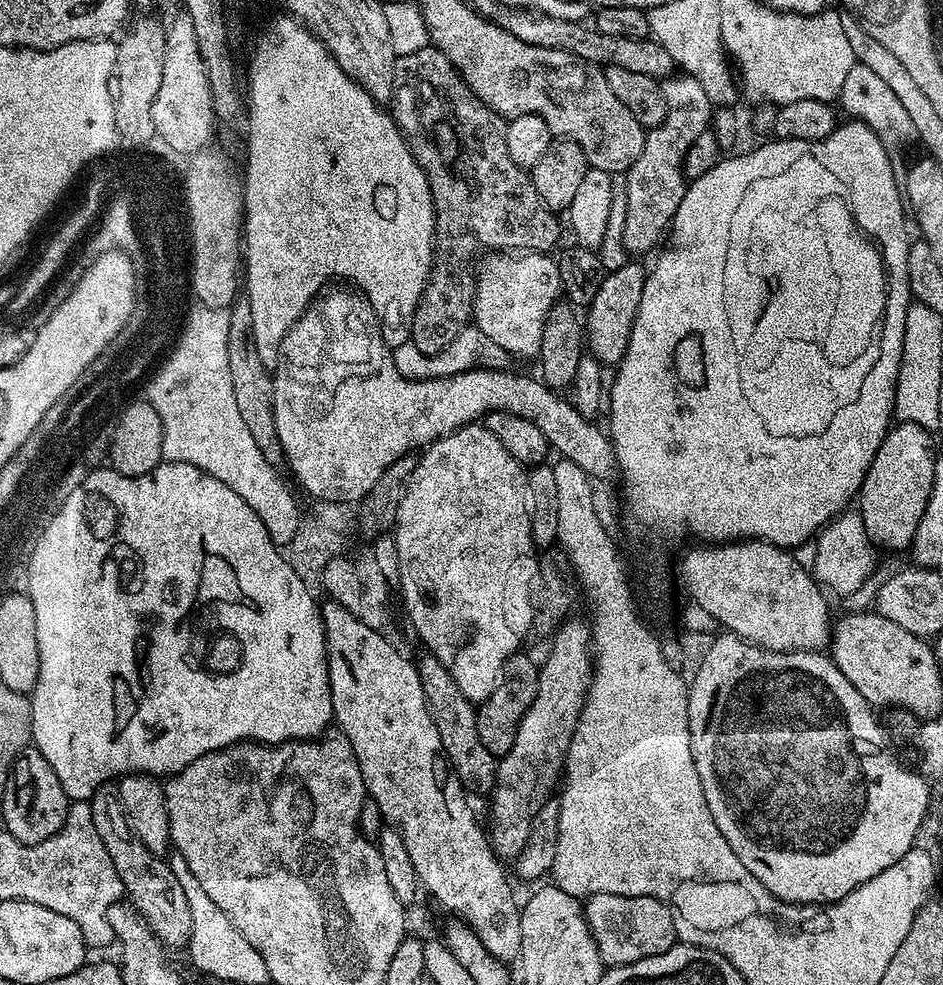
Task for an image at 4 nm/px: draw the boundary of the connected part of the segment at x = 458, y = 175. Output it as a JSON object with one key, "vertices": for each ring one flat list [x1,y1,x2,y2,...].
{"vertices":[[429,46,422,50,414,50,414,54,396,57,394,94,390,101,390,111,393,120,399,126,401,134,408,144,408,149,414,154,418,166,422,166,426,178,430,182,432,201,436,211,436,242,432,249,432,269,428,275,428,285,424,287,424,293,418,302,416,313,412,319,410,340,411,343,418,346,418,350,422,350,422,354,438,354,443,348,450,346,450,342,454,342,454,338,458,338,461,330,473,319,472,302,476,298,476,277,474,275,474,264,472,268,472,259,476,255,479,257,485,250,495,250,500,254,512,254,517,250,551,253,553,251,551,248,560,240,560,224,556,221,559,219,554,215,552,209,546,207,542,202,538,190,534,190,529,173,525,169,520,168,518,162,514,162,514,158,510,158,510,150,506,150,506,130,508,125,505,117,498,115,494,110,490,110,490,106,486,106,486,102,482,102,474,94,474,90,470,90,470,86,466,86,466,82,460,77,459,70,452,65,450,58,446,58,446,54,442,54,438,49]]}

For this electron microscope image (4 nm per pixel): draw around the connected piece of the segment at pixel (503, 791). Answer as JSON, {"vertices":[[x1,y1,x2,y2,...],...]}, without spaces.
{"vertices":[[587,619,564,620,551,637,550,643,552,643,552,649,549,650,544,664,542,660,538,668,536,697,518,726,518,734,514,734,514,746,510,746,510,750,499,757,496,765,496,784,490,793,493,824,493,828,490,828,492,849,497,856,508,862,515,861,520,855,520,851,532,836,532,823,538,810,542,810,544,803,557,791,561,783,572,731,576,729,576,723,582,714,582,706,588,693,588,683,592,680,594,660,590,655,590,624]]}

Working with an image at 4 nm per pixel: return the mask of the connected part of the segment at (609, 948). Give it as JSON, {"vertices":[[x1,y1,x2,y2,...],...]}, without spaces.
{"vertices":[[594,894,583,901,584,917,605,965,633,964,670,950,678,942,673,909,658,898]]}

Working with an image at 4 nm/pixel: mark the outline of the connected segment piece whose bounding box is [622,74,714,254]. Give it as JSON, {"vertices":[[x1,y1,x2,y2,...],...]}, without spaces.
{"vertices":[[673,74,660,85,666,98,666,118,656,128,647,129,642,154,626,173,626,220,622,244,628,254,648,252,660,239,665,239,674,214,684,197,686,177,684,159,694,146,698,134,709,131,708,119,714,113,706,90,693,78]]}

